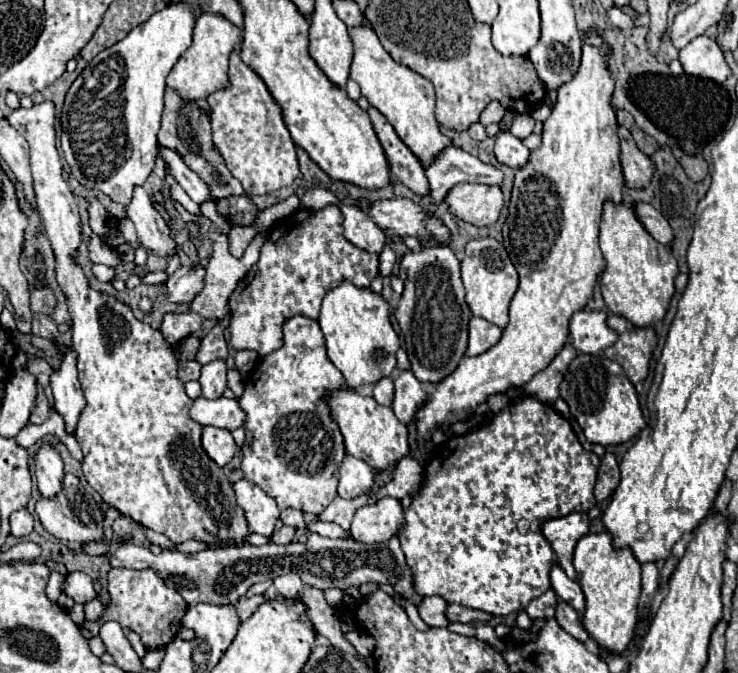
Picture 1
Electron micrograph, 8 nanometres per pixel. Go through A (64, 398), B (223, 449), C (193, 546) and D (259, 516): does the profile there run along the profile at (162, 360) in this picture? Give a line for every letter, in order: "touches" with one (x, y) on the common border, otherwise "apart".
A: touches (80, 387)
B: touches (205, 452)
C: touches (196, 540)
D: touches (239, 509)

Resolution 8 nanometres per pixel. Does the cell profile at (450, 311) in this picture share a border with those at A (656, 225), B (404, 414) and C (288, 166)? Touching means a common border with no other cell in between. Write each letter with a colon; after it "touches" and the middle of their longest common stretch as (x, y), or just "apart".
A: apart
B: touches (416, 376)
C: apart

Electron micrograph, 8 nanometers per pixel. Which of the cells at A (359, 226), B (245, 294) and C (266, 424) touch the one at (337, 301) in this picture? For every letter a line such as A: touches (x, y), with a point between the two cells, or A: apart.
A: apart
B: touches (336, 288)
C: touches (327, 354)

